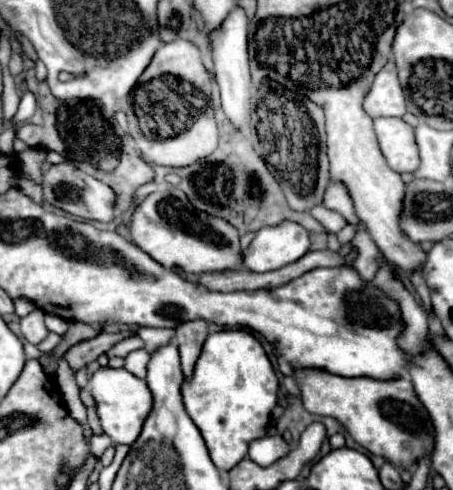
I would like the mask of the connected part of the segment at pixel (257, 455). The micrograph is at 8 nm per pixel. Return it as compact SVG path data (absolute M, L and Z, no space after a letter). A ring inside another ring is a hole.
M277 434L277 436L265 436L265 438L251 442L247 456L259 466L271 466L275 460L287 456L289 450L291 450L289 444Z

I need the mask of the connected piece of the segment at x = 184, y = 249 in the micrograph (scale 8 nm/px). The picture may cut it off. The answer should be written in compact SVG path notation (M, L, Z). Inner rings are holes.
M179 188L149 194L131 216L133 244L165 268L181 268L187 274L235 270L243 264L239 232L233 224L207 212L193 212L189 198Z

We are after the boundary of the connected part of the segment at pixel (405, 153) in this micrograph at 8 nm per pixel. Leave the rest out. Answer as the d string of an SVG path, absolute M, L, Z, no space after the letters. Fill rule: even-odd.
M377 118L375 134L387 164L395 172L415 172L419 168L419 150L415 130L401 118Z

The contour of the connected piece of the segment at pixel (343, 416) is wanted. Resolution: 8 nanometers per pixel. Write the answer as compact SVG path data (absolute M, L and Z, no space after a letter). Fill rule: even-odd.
M295 368L293 380L301 388L301 400L307 412L337 418L343 422L353 440L371 454L383 456L399 468L409 468L423 454L431 454L433 424L427 416L427 410L415 396L409 378L343 378L317 368Z

